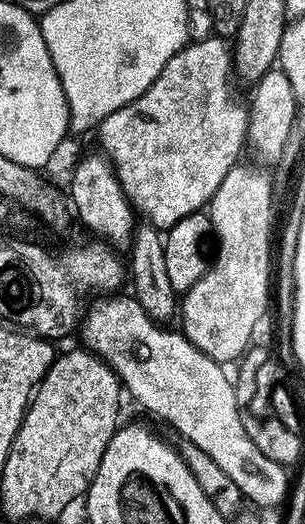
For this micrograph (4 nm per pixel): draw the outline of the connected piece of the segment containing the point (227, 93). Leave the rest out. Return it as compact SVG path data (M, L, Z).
M211 38L212 40L200 40L189 42L178 54L174 54L174 58L170 58L170 62L166 62L166 66L162 70L162 74L158 74L158 78L154 78L152 85L144 91L138 98L134 98L134 102L130 102L126 106L122 106L118 110L114 110L114 114L110 114L104 121L98 125L98 133L100 132L100 144L103 155L112 161L112 166L116 170L116 176L120 180L122 190L126 194L129 204L137 213L140 213L151 225L157 230L167 230L174 227L178 221L187 216L193 216L195 212L201 211L216 195L218 186L222 186L222 178L226 178L226 174L230 174L230 170L235 168L241 159L240 151L245 151L246 141L248 139L248 111L245 101L236 97L236 92L232 89L232 80L234 81L234 56L230 51L230 44L224 38Z

